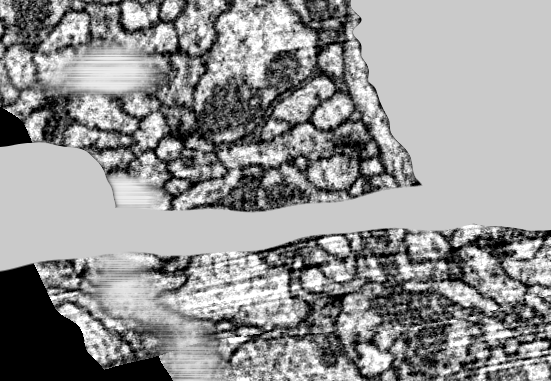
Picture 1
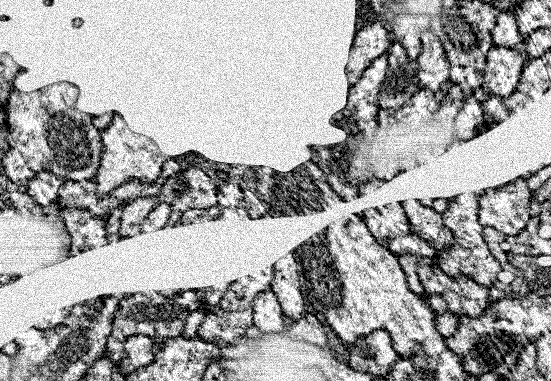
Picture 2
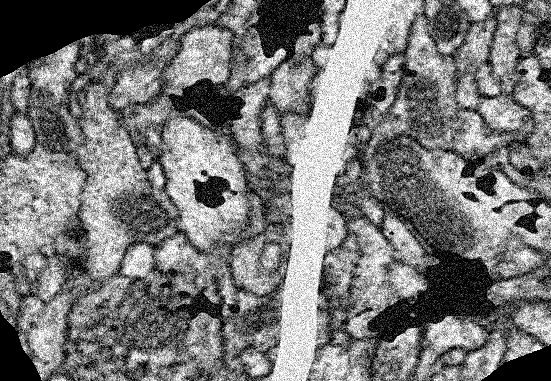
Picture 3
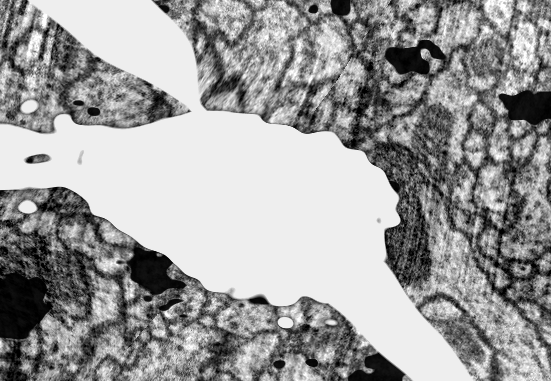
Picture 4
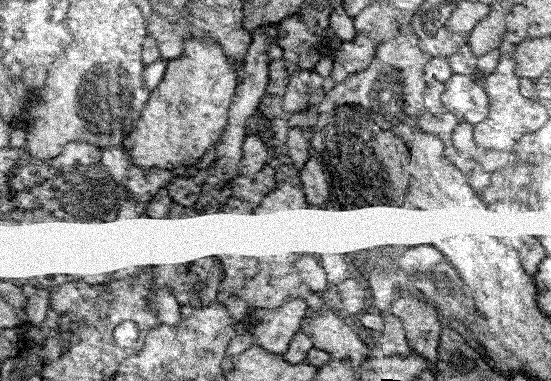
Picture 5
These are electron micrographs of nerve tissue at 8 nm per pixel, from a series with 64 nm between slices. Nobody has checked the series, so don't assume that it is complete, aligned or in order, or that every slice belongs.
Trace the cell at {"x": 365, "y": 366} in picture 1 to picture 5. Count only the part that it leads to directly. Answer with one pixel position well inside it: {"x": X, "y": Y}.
{"x": 75, "y": 154}

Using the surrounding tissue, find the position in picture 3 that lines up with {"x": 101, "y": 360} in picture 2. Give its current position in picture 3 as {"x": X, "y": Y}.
{"x": 226, "y": 380}

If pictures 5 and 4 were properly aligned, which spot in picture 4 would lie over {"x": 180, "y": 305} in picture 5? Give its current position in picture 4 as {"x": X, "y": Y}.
{"x": 167, "y": 322}

